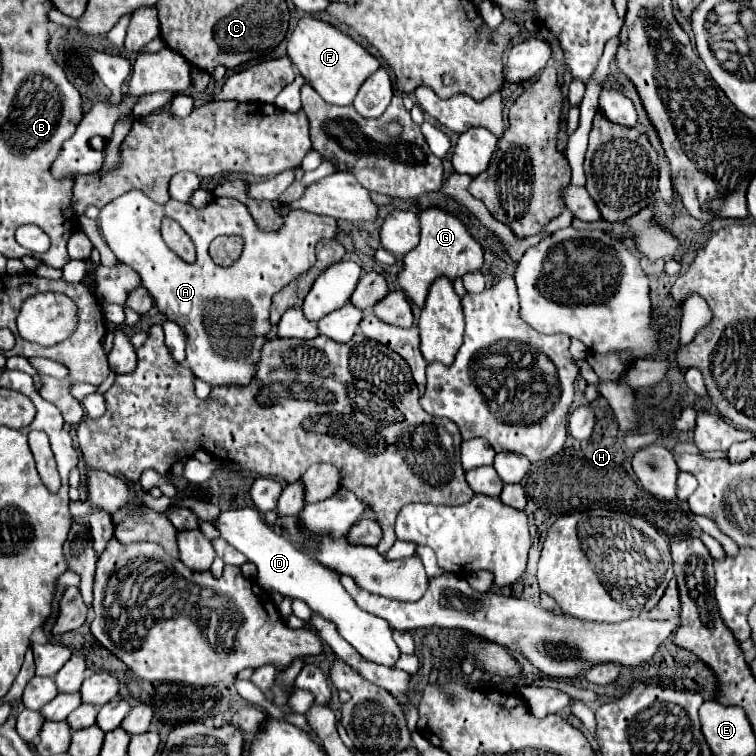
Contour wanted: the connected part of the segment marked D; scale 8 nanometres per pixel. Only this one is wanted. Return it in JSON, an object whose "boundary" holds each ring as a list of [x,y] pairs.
{"boundary":[[[242,508],[242,510],[222,510],[216,520],[212,520],[220,536],[232,544],[236,550],[240,550],[250,562],[258,566],[256,582],[272,592],[280,592],[282,596],[300,598],[304,600],[314,612],[322,614],[324,618],[332,620],[338,626],[338,632],[348,640],[364,658],[384,664],[388,668],[396,666],[396,660],[400,658],[400,650],[392,638],[392,630],[386,620],[372,616],[356,606],[356,602],[350,598],[350,594],[342,588],[340,578],[334,570],[322,566],[316,560],[310,560],[302,554],[298,546],[294,546],[290,540],[286,540],[282,534],[274,532],[256,508]]]}

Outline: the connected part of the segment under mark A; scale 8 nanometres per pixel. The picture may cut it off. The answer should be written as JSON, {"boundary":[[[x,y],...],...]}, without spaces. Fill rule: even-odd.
{"boundary":[[[144,194],[118,196],[98,216],[100,232],[114,256],[140,274],[158,310],[186,332],[186,364],[194,376],[210,386],[248,384],[270,330],[268,310],[272,296],[314,266],[318,240],[338,238],[338,222],[330,216],[288,208],[282,220],[282,230],[270,232],[260,228],[236,198],[214,198],[206,208],[170,200],[160,208]],[[162,216],[176,216],[176,222],[192,236],[196,246],[194,264],[186,264],[164,244],[160,236]],[[220,234],[236,234],[244,240],[242,256],[228,268],[216,266],[208,256],[210,242]]]}

